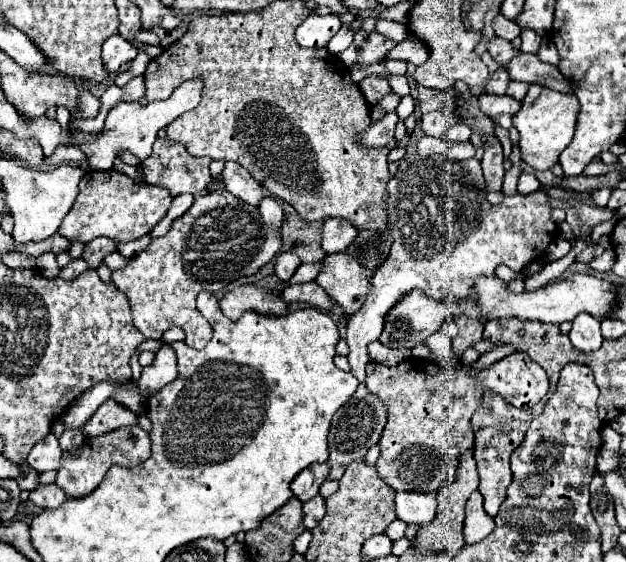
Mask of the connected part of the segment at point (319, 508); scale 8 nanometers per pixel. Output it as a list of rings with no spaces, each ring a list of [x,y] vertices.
[[[320,494],[314,496],[306,504],[302,504],[302,512],[304,512],[304,526],[306,526],[306,530],[312,530],[322,520],[322,516],[326,512],[324,498]]]

